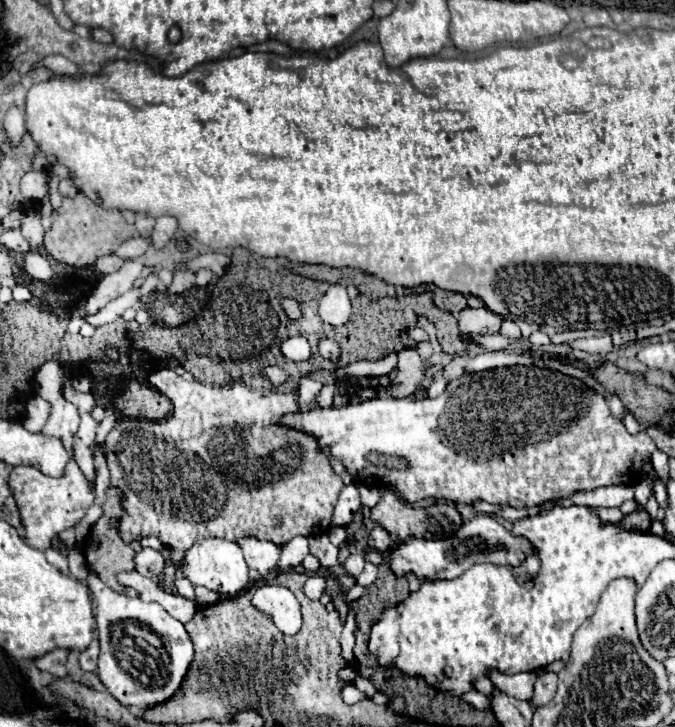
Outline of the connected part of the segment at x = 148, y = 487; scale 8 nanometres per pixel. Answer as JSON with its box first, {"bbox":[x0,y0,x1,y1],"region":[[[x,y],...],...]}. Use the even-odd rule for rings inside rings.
{"bbox":[106,368,344,550],"region":[[[170,368],[150,374],[148,382],[170,398],[174,412],[160,422],[132,418],[118,420],[108,436],[106,460],[112,486],[120,488],[126,498],[126,514],[120,520],[120,536],[124,542],[154,536],[168,548],[188,550],[194,542],[206,538],[224,538],[238,542],[244,536],[254,536],[258,540],[268,540],[276,546],[284,546],[298,534],[314,536],[328,532],[332,512],[340,490],[344,488],[344,482],[332,470],[328,458],[318,450],[312,436],[276,424],[282,414],[300,410],[296,394],[256,390],[248,388],[242,382],[214,388],[196,380],[186,382]],[[170,442],[178,450],[170,450]],[[222,482],[226,484],[226,500],[222,500]],[[188,492],[194,502],[188,502]]]}

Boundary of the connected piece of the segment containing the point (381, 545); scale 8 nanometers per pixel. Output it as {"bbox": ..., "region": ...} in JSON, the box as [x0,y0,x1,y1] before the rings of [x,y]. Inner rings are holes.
{"bbox":[368,526,390,552],"region":[[[376,526],[368,536],[368,550],[372,548],[378,552],[384,552],[390,548],[390,534],[382,526]]]}

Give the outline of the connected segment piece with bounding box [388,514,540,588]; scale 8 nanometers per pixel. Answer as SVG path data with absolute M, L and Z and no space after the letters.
M476 514L472 520L464 520L460 532L446 540L406 540L396 550L390 550L388 564L396 576L414 572L420 580L452 580L474 564L508 566L524 588L532 588L540 572L540 558L534 546L524 536L514 536L504 524L488 514Z

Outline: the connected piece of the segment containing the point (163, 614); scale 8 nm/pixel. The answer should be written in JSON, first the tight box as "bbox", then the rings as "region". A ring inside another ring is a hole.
{"bbox":[88,576,194,710],"region":[[[88,576],[92,584],[92,596],[96,602],[96,622],[100,640],[98,672],[108,692],[124,706],[136,706],[140,710],[152,704],[162,704],[172,698],[180,688],[194,650],[188,632],[182,622],[172,618],[158,602],[142,602],[110,590],[96,576]]]}

